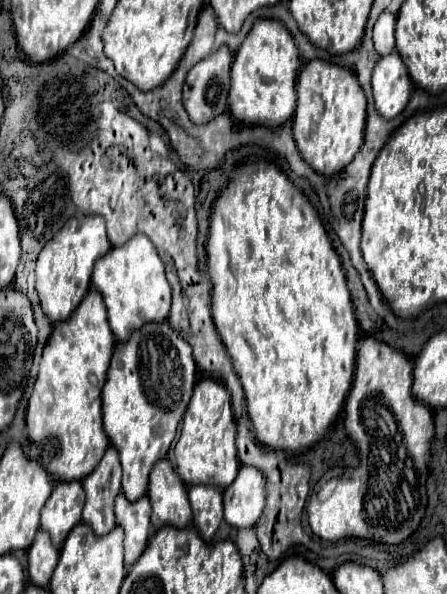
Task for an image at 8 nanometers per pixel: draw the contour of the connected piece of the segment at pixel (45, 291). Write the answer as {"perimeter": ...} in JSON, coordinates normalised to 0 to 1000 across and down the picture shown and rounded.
{"perimeter":[[[226,364],[159,367],[145,380],[96,414],[83,434],[83,492],[96,525],[119,539],[150,539],[177,515],[204,481],[204,455],[217,434],[244,424],[248,411],[235,391],[235,370]]]}

